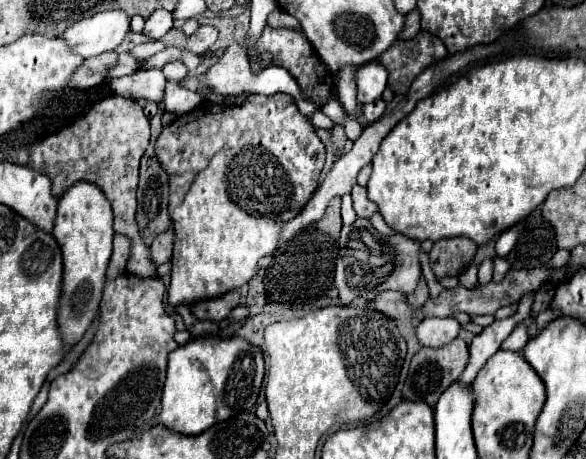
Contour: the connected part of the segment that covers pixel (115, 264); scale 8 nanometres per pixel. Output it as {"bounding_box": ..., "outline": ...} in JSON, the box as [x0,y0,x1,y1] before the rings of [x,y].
{"bounding_box":[106,234,130,280],"outline":[[[114,234],[114,250],[112,250],[112,258],[110,258],[108,274],[106,274],[108,280],[126,272],[128,256],[130,256],[130,240],[122,234]]]}

